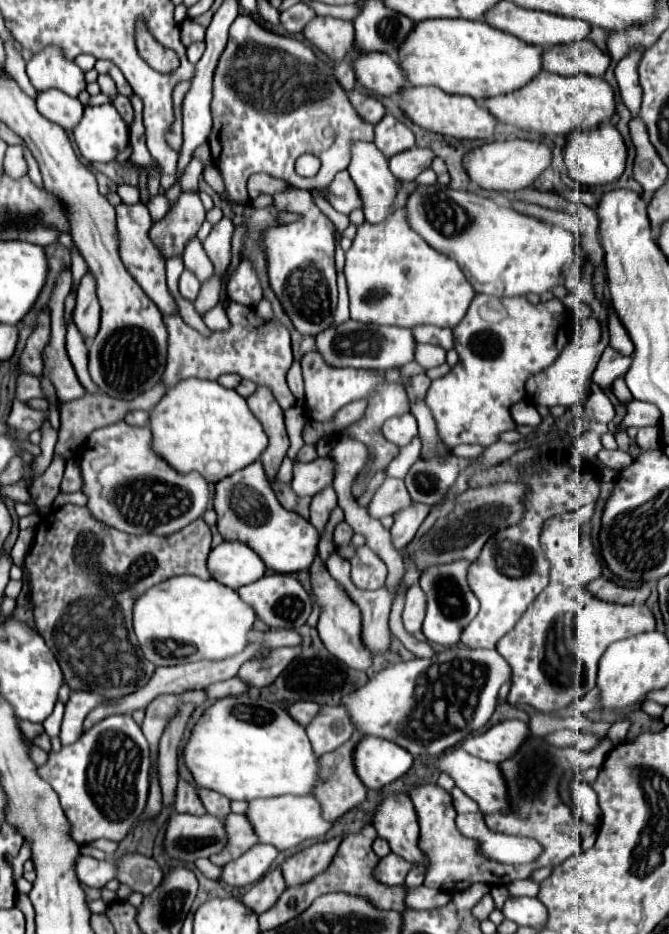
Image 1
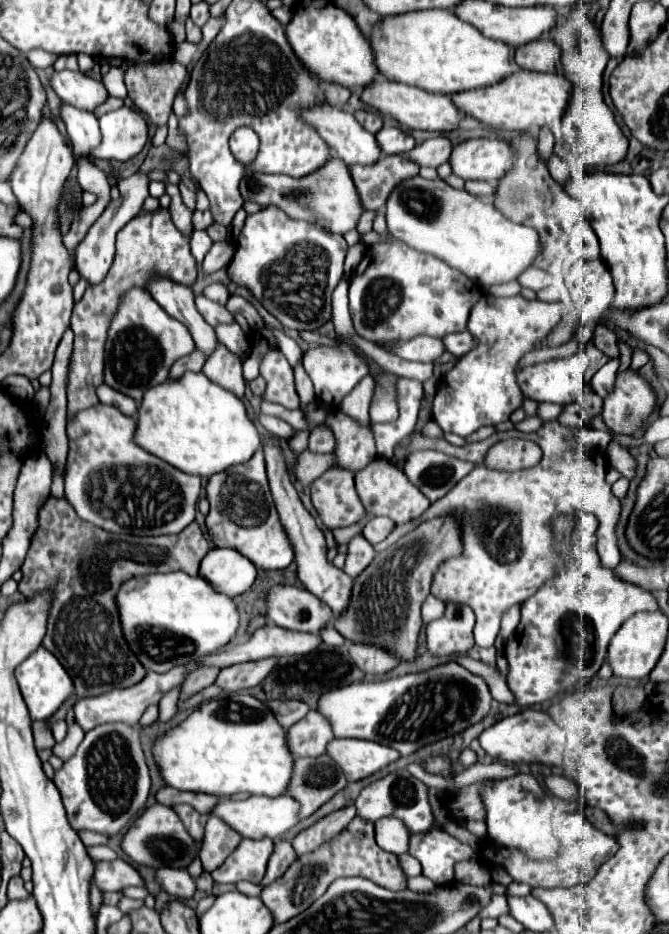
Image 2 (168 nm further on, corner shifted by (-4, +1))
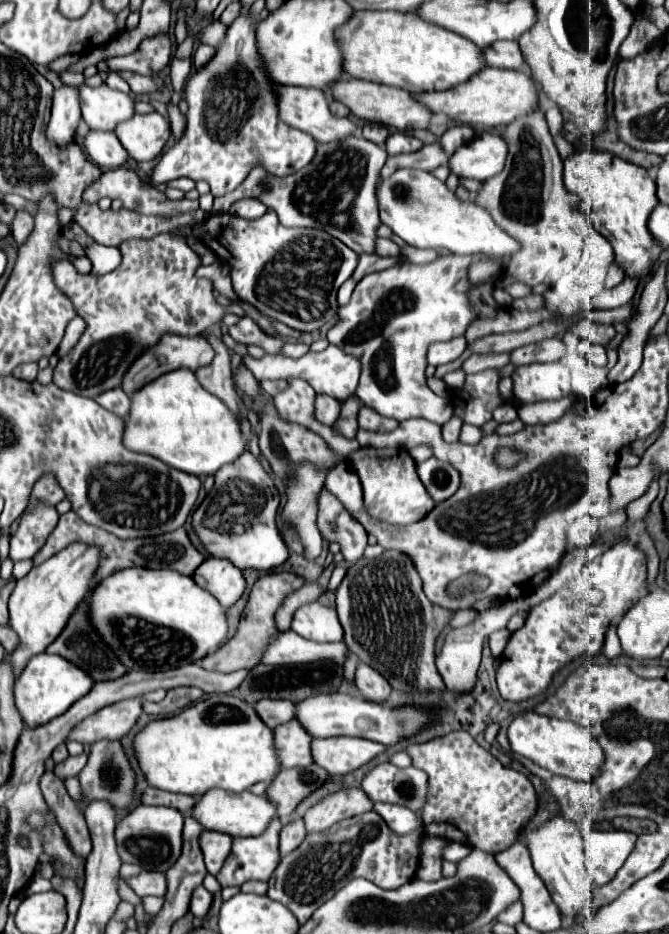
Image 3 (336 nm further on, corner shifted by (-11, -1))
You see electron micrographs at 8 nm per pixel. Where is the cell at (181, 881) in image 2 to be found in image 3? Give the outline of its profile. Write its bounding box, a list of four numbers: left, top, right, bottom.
[189,886,213,918]

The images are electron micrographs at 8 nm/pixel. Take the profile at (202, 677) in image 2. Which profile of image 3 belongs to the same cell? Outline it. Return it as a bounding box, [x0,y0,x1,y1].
[203,572,305,672]

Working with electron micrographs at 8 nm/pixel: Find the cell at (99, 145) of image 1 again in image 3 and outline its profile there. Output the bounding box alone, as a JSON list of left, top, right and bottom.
[115,112,171,162]

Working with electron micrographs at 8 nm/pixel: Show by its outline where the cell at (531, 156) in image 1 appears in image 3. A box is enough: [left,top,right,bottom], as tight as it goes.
[449,134,507,182]

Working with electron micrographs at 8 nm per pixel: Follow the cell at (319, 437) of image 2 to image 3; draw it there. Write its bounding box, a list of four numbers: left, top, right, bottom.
[333,396,361,440]

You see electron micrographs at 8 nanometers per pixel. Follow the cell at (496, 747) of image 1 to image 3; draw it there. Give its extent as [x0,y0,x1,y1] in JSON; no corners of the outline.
[507,712,603,782]

